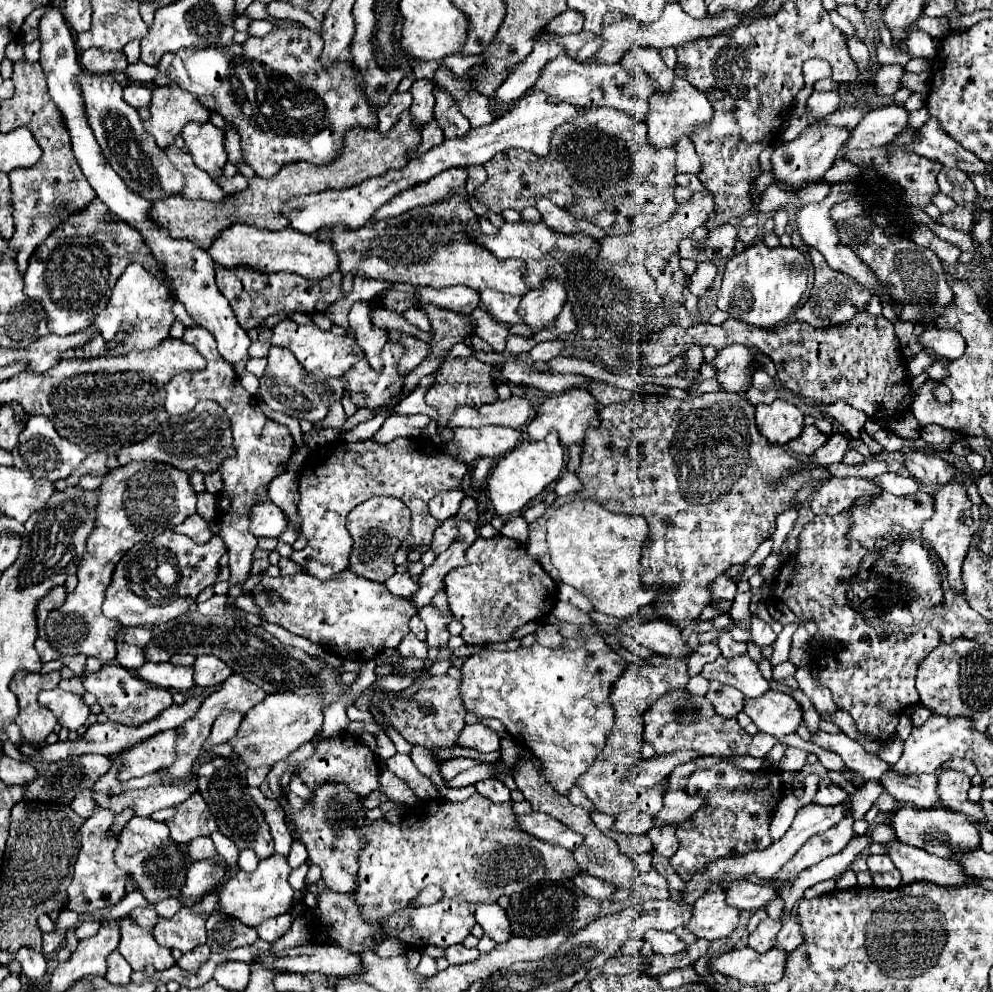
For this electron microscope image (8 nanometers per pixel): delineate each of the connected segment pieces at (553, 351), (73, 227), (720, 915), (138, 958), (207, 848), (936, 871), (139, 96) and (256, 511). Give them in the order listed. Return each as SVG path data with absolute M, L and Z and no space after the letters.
M549 340L549 342L539 342L531 352L529 352L529 358L533 360L533 362L539 362L539 360L543 360L543 362L549 362L553 356L559 356L559 352L561 352L561 348L563 348L563 344L559 342L559 340Z
M95 198L87 208L73 214L73 218L61 222L61 226L53 230L53 236L37 246L29 258L25 294L43 304L53 334L65 336L91 326L95 316L107 306L117 278L131 262L141 262L149 270L157 270L157 276L169 286L169 280L161 274L161 266L153 262L153 254L149 246L145 246L141 234L125 222L103 220L103 210L105 206Z
M721 886L709 888L693 906L693 918L685 926L697 938L717 940L729 936L737 928L739 910L727 906L727 894Z
M123 916L123 918L103 920L103 924L111 924L113 920L119 924L119 932L121 932L117 950L131 964L133 970L143 970L149 964L155 966L157 970L163 970L175 964L171 950L157 944L151 932L143 930L137 922L131 922L127 916Z
M197 836L191 844L189 844L189 854L193 860L201 860L201 858L211 858L213 856L213 840L209 836Z
M889 842L889 858L901 872L901 886L913 884L915 880L927 880L943 888L975 886L971 876L957 864L921 848Z
M129 84L123 88L123 100L133 106L133 108L139 108L139 106L149 106L151 102L151 90L147 86L139 86L139 84Z
M265 502L265 504L253 506L249 530L257 538L259 536L273 536L273 538L277 538L281 532L285 532L285 528L287 528L285 514L273 502Z

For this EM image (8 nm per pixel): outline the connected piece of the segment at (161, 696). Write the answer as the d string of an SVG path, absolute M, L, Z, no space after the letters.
M105 664L101 670L83 676L83 688L95 694L97 704L101 706L103 714L111 722L125 724L125 726L137 726L141 722L149 722L157 714L161 714L161 710L173 704L171 692L167 688L149 686L145 680L133 676L129 670L125 670L123 666L115 666L115 664Z

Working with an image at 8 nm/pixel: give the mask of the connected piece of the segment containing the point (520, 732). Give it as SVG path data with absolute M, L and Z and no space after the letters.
M601 634L585 636L585 638L583 638L583 636L579 636L579 638L569 638L561 650L553 650L553 648L541 646L539 642L535 642L535 644L529 646L529 648L517 648L517 650L513 650L513 652L481 650L481 652L469 656L469 658L465 660L465 664L461 666L461 672L463 672L463 676L461 676L461 694L463 694L465 708L471 710L471 712L475 712L477 718L497 718L497 720L503 722L503 726L507 728L507 732L509 732L511 736L515 736L515 738L521 736L521 740L525 740L525 746L527 746L529 750L533 750L533 754L535 754L537 758L541 758L541 762L543 762L543 774L545 774L545 778L551 782L551 786L553 786L559 794L567 796L569 790L573 788L575 780L577 780L581 774L585 774L585 772L593 766L593 762L597 760L597 756L601 754L601 750L603 750L605 744L607 744L607 736L609 736L609 732L613 730L613 724L615 724L615 712L613 712L613 706L611 706L611 702L609 702L609 692L611 692L613 682L623 674L625 666L629 666L629 664L625 664L625 660L605 644L605 640L603 640Z

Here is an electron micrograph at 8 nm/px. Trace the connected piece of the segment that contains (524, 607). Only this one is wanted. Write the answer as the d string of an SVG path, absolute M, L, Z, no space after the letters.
M501 534L491 540L479 536L467 548L465 558L467 566L453 568L443 582L449 596L449 608L463 624L461 636L467 644L485 646L493 642L507 642L521 624L539 620L555 608L557 584L541 564L525 552L525 544Z

